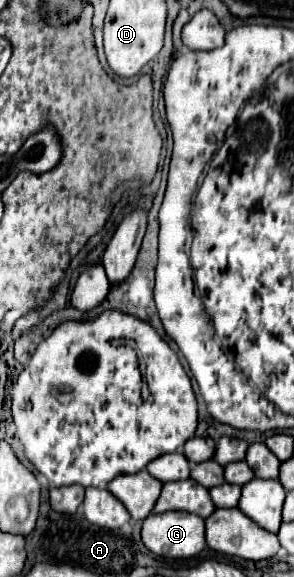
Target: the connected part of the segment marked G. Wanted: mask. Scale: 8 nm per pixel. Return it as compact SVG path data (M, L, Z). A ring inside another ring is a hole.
M189 512L149 514L141 526L141 540L157 556L191 558L205 548L205 522Z

